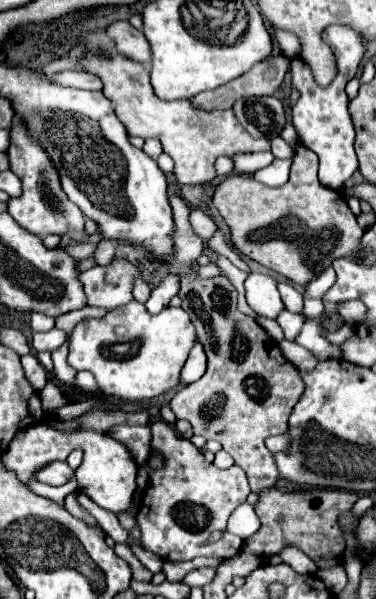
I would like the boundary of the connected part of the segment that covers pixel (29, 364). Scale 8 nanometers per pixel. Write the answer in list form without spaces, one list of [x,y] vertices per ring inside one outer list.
[[[26,354],[20,360],[22,360],[22,368],[24,368],[24,374],[26,374],[26,380],[32,384],[32,388],[36,392],[40,392],[46,386],[46,380],[48,380],[46,370],[42,368],[42,364],[36,360],[34,354]]]

